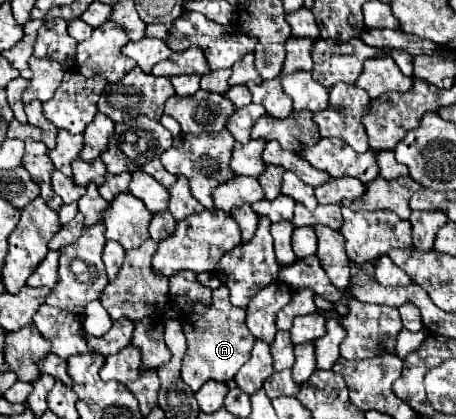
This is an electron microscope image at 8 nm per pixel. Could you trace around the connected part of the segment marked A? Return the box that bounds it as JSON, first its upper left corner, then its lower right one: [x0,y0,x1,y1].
[182,286,254,392]

